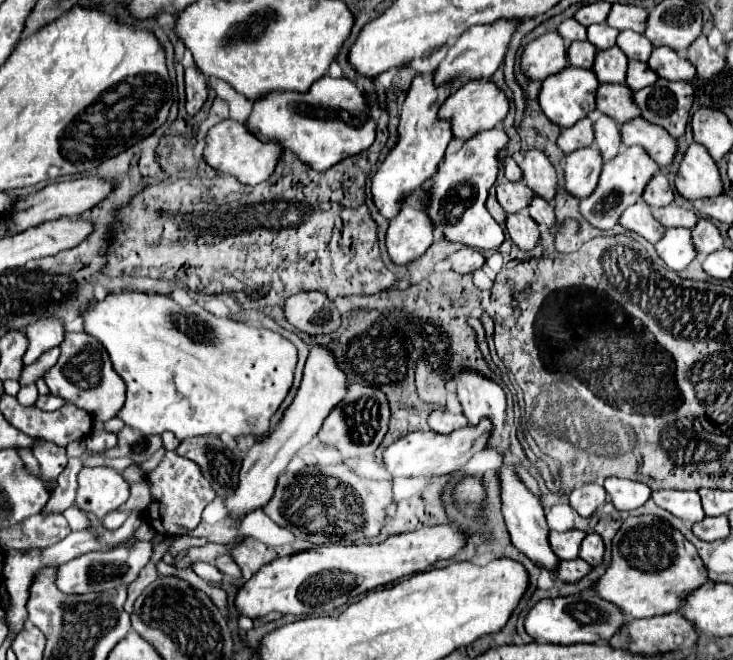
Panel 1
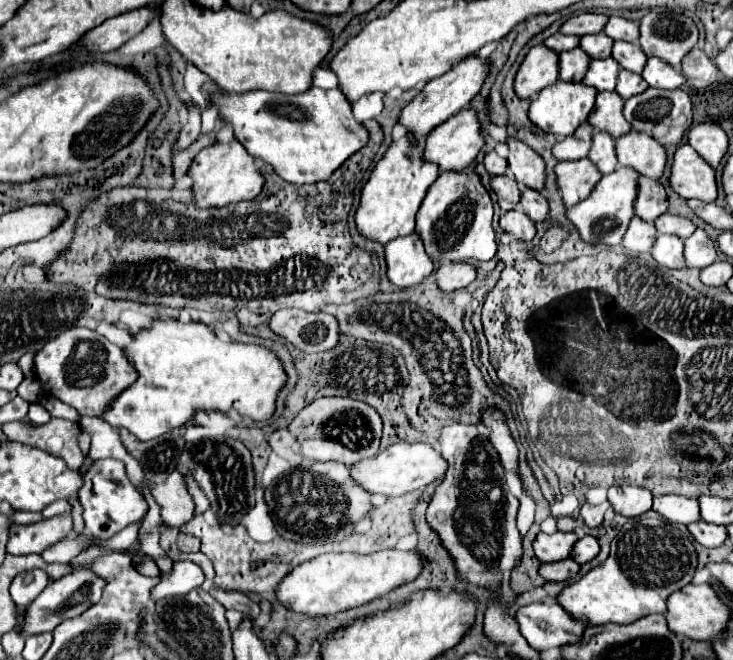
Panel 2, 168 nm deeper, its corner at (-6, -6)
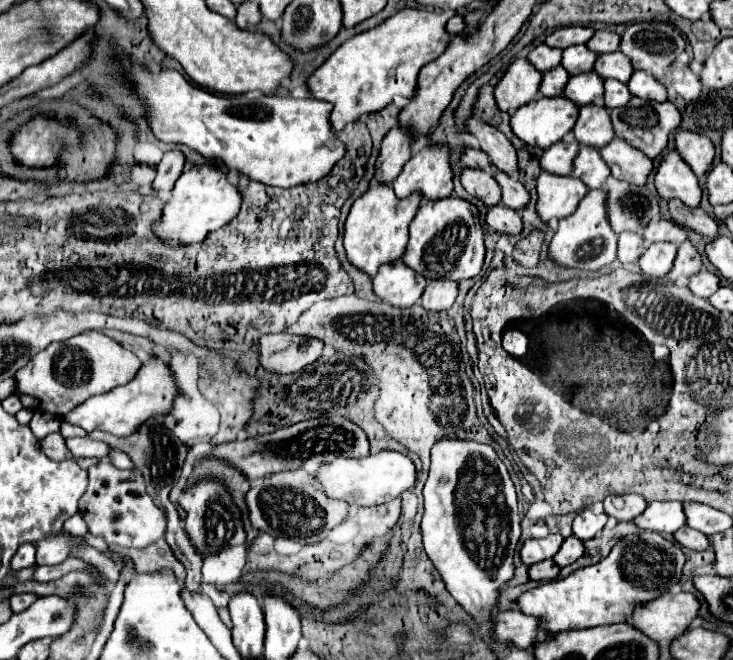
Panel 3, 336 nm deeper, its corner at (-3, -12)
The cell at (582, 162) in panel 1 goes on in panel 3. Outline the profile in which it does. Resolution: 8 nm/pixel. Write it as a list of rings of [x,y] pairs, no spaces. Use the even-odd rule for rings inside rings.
[[[541,172],[537,178],[537,212],[543,222],[573,214],[587,194],[587,186],[573,176]]]

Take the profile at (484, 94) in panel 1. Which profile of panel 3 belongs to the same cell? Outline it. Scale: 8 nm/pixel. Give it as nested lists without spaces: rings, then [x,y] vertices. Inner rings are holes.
[[[425,144],[417,154],[411,156],[403,172],[393,180],[393,190],[399,198],[405,198],[417,190],[429,200],[451,196],[451,148],[447,144]]]

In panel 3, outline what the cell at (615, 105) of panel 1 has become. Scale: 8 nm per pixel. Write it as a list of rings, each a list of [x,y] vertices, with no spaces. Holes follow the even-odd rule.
[[[603,104],[581,106],[573,134],[581,144],[605,148],[615,138],[609,108],[605,108]]]

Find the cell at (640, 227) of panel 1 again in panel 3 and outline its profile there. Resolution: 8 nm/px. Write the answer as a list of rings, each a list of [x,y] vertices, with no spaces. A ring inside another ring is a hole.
[[[621,232],[619,234],[619,254],[617,258],[623,264],[637,262],[645,252],[645,240],[639,232]]]

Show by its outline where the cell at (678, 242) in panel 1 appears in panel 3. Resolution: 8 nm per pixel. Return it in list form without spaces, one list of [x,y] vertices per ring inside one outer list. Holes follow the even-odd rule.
[[[669,242],[649,244],[649,248],[639,258],[639,266],[647,276],[661,278],[661,276],[667,276],[671,272],[675,256],[677,256],[675,244],[669,244]]]

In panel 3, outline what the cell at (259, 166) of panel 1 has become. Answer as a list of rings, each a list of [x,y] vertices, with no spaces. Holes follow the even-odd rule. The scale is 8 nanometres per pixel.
[[[221,162],[199,164],[183,170],[179,180],[175,182],[171,200],[163,208],[163,218],[155,226],[155,232],[165,242],[169,242],[171,246],[201,242],[211,230],[219,230],[223,224],[233,220],[233,216],[237,216],[243,194],[239,190],[239,184],[231,184],[225,170],[227,168]]]

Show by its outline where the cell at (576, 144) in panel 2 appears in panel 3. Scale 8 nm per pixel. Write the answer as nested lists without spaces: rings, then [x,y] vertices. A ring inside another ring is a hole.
[[[569,132],[563,140],[559,140],[557,144],[549,146],[541,158],[541,168],[559,176],[571,174],[573,172],[573,160],[579,152],[579,144],[575,140],[575,136]]]

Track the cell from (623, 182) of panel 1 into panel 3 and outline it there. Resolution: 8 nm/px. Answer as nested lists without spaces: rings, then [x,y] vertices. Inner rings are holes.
[[[603,188],[589,190],[579,202],[577,210],[571,216],[559,220],[559,228],[551,240],[549,250],[555,264],[583,270],[599,270],[617,258],[617,234],[613,232],[607,218],[607,192]]]

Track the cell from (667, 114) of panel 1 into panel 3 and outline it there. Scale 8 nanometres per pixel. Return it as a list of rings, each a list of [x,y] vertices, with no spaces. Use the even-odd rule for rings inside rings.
[[[633,98],[627,106],[613,108],[611,110],[611,120],[613,120],[615,134],[619,138],[623,138],[629,144],[637,146],[649,158],[655,158],[655,156],[659,156],[667,148],[669,136],[679,128],[679,124],[681,124],[681,112],[671,102],[655,102],[655,100]]]

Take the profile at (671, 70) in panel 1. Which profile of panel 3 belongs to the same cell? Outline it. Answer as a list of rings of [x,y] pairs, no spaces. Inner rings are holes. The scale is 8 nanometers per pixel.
[[[645,70],[633,72],[633,76],[631,76],[627,86],[629,86],[633,96],[647,98],[647,100],[657,100],[657,102],[665,102],[667,100],[667,88]]]

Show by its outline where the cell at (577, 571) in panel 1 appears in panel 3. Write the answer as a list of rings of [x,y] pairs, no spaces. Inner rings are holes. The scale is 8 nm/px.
[[[543,560],[529,568],[529,576],[535,582],[551,582],[559,576],[559,572],[561,572],[561,566],[557,566],[555,560]]]

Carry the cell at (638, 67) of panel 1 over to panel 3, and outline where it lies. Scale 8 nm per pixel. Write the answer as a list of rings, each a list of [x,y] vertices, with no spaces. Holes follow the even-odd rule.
[[[605,80],[605,106],[607,108],[619,108],[619,106],[625,106],[629,100],[633,98],[633,94],[629,92],[627,84],[619,82],[619,80]]]

